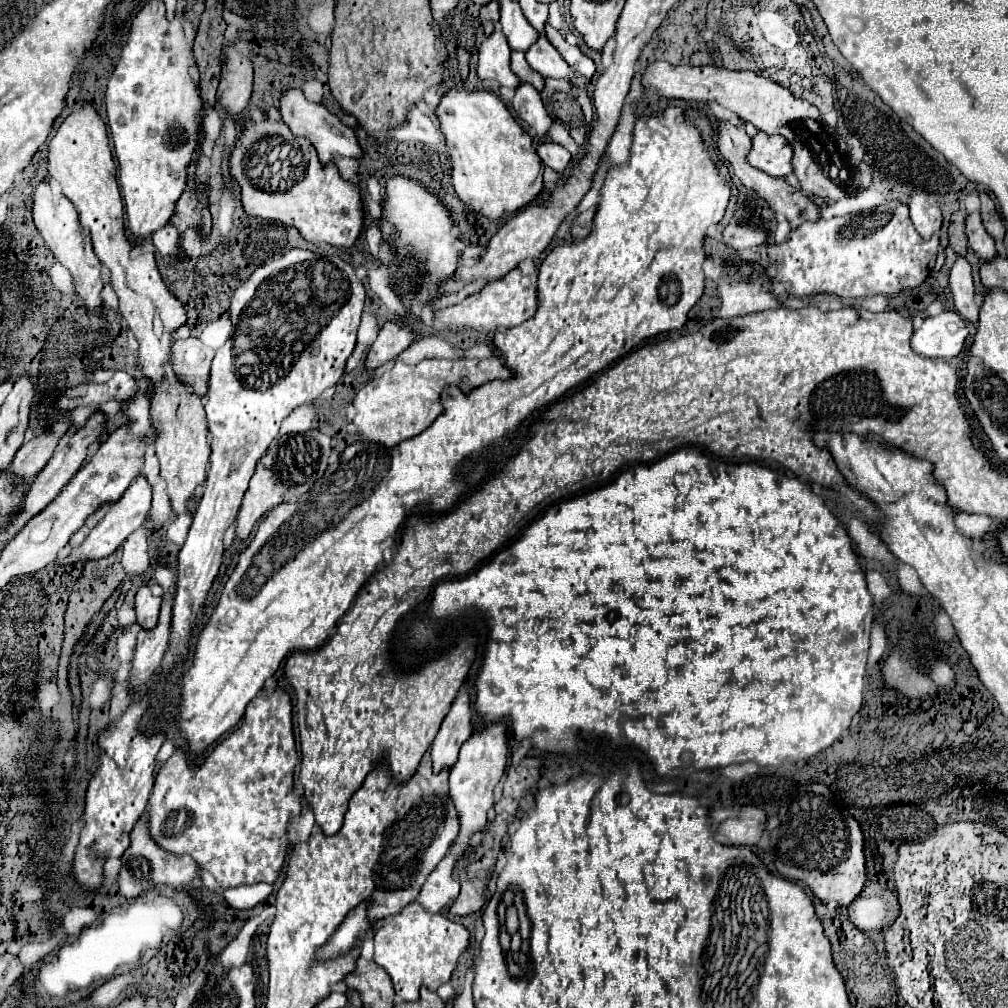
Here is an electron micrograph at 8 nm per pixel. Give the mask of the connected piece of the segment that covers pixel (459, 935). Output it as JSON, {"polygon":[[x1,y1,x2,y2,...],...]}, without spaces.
{"polygon":[[412,902,400,914,390,918,388,924,376,930,374,962,390,974,396,994,402,1000,410,1002,418,998,418,990,422,984,428,990,436,990,440,984,450,980,456,960,466,950,468,940,470,934,464,926,450,922,442,914,430,914,418,902]]}

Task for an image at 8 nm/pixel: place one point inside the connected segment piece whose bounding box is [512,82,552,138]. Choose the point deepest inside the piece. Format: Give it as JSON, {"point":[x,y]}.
{"point":[527,104]}

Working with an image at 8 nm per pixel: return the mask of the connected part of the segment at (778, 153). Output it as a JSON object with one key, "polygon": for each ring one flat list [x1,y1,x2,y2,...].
{"polygon":[[758,132,752,138,752,150,748,154,748,162,770,176,784,178,792,172,792,154,794,150,786,138]]}

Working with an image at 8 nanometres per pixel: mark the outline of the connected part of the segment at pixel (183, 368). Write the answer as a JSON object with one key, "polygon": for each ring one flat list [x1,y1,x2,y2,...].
{"polygon":[[198,338,174,342,174,372,186,380,198,396,208,394,208,376,214,350,204,346]]}

